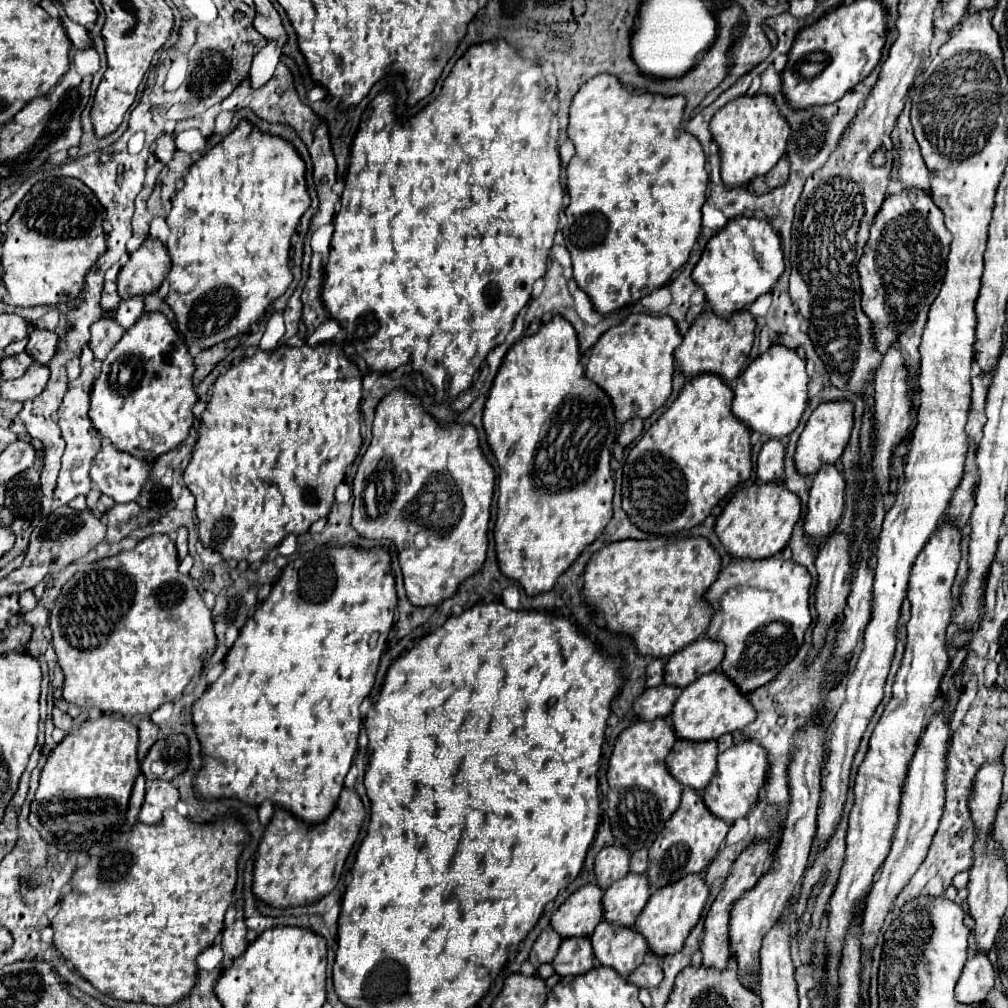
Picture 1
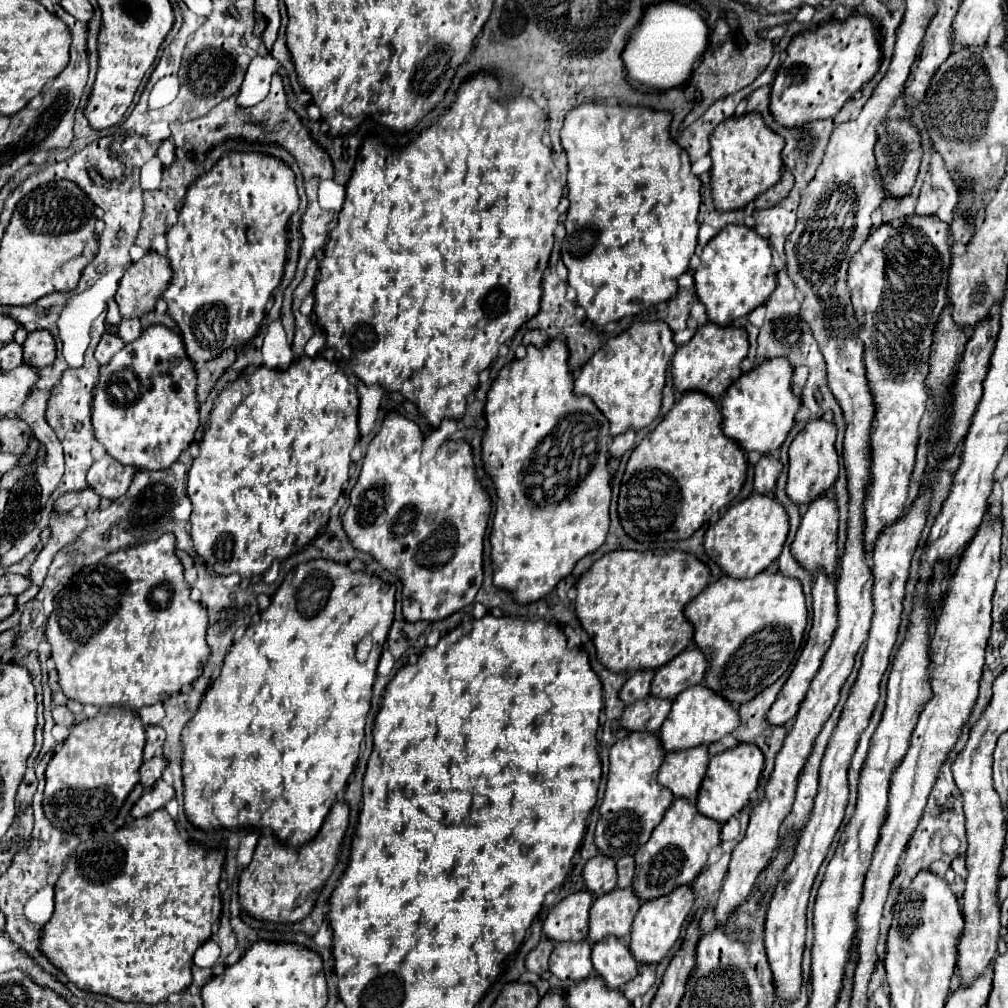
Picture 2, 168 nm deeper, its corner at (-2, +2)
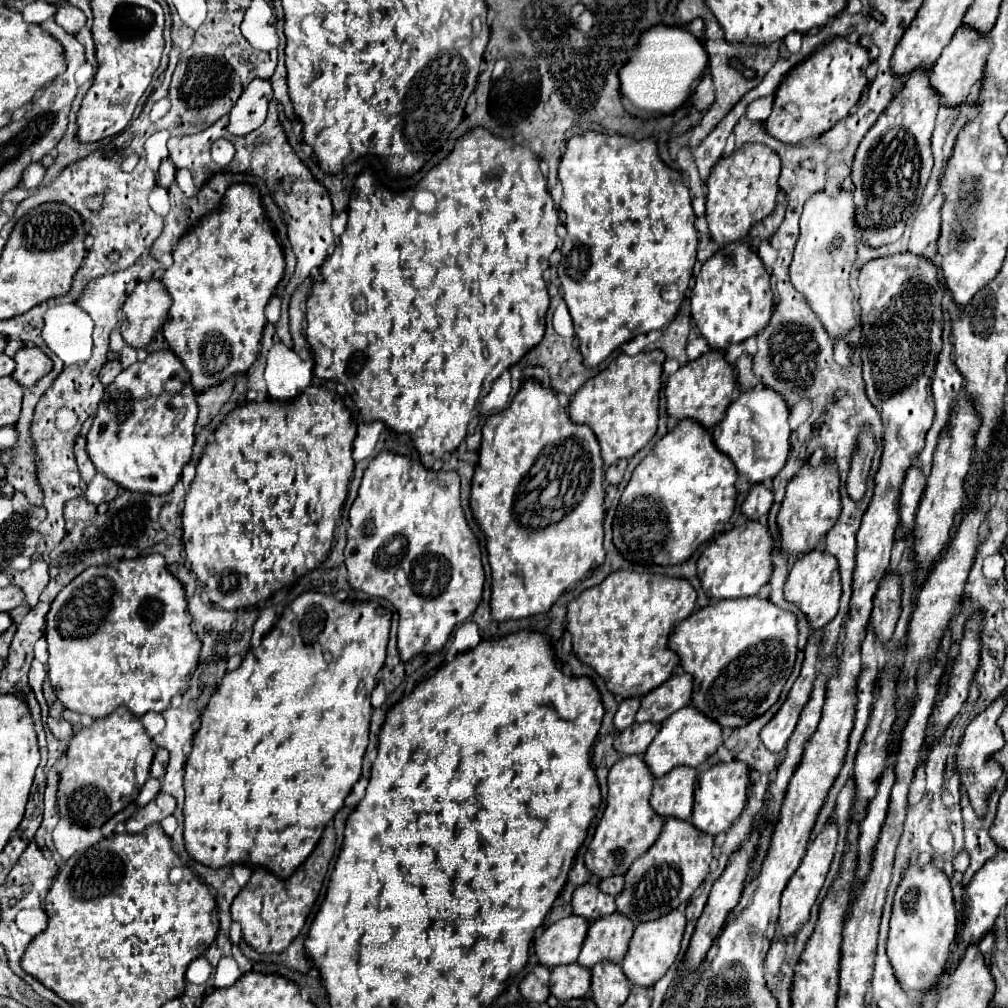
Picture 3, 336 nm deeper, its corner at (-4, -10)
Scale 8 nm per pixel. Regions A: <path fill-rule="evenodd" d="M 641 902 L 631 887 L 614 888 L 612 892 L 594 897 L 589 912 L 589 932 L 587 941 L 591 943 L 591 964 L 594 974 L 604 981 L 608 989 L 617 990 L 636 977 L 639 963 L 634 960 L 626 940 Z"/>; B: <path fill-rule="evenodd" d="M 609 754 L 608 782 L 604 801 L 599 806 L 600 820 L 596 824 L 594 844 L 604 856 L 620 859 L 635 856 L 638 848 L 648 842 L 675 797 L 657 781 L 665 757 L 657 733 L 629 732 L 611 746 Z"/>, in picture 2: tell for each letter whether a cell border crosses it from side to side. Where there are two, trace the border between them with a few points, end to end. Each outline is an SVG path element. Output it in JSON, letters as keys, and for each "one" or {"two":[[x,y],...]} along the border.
{"A":{"two":[[625,941],[609,935],[591,945]]},"B":"one"}

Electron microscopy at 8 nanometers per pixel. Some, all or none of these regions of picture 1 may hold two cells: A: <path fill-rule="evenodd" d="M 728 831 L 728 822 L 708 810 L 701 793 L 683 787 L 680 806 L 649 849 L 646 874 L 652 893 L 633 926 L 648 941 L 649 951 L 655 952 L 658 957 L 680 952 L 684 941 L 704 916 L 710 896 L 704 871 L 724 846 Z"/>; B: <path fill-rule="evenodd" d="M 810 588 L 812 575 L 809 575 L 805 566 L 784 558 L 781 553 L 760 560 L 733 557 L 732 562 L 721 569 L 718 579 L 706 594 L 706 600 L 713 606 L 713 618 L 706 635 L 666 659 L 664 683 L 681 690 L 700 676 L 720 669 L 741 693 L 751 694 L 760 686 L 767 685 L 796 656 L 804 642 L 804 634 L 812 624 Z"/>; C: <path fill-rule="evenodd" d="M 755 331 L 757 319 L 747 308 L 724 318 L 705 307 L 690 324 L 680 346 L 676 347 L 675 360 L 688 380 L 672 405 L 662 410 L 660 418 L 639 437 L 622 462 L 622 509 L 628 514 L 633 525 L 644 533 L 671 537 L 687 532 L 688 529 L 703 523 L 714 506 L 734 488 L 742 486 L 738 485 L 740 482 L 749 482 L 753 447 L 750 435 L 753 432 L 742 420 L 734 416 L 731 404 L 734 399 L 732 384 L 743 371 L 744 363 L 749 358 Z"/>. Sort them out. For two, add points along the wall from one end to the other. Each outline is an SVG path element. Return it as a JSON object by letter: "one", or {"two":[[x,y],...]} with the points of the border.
{"A":{"two":[[703,872],[688,873],[684,877],[665,884],[652,892]]},"B":{"two":[[706,635],[712,640],[720,641],[724,645],[724,654],[718,665],[719,668]]},"C":{"two":[[688,379],[702,372],[713,372],[731,384]]}}

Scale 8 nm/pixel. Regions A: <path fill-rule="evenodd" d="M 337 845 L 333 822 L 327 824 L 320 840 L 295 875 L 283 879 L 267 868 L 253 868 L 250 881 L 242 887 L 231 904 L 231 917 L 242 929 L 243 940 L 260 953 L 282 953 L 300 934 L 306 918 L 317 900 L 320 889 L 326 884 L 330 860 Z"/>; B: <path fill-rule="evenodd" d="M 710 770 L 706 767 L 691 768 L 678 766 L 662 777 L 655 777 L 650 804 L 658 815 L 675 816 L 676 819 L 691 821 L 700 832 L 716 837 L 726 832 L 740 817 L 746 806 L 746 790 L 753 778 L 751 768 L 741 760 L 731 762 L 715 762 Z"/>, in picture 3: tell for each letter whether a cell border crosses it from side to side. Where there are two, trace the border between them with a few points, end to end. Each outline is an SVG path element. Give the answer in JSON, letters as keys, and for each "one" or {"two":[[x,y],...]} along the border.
{"A":"one","B":{"two":[[700,769],[693,791],[691,820]]}}

